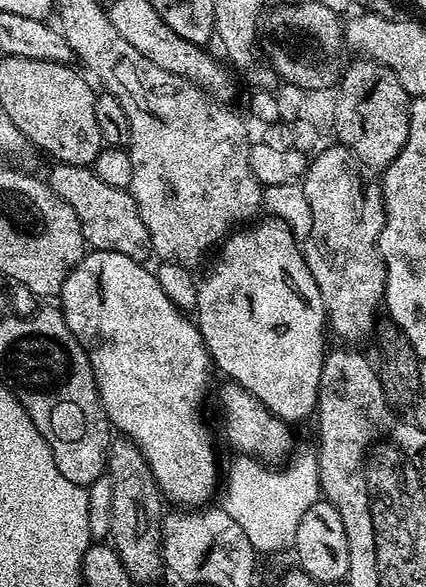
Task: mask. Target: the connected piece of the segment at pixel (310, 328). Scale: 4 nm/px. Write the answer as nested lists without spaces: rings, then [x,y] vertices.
[[[271,215],[264,219],[252,223],[257,225],[237,228],[219,246],[220,254],[212,270],[205,275],[204,281],[202,277],[196,290],[198,303],[194,317],[208,353],[212,356],[213,366],[219,372],[221,369],[227,380],[237,381],[242,388],[250,391],[250,395],[258,398],[274,415],[283,421],[297,423],[308,416],[311,418],[316,411],[326,352],[326,314],[318,283],[314,283],[314,275],[310,275],[301,242],[288,229],[286,222]]]

